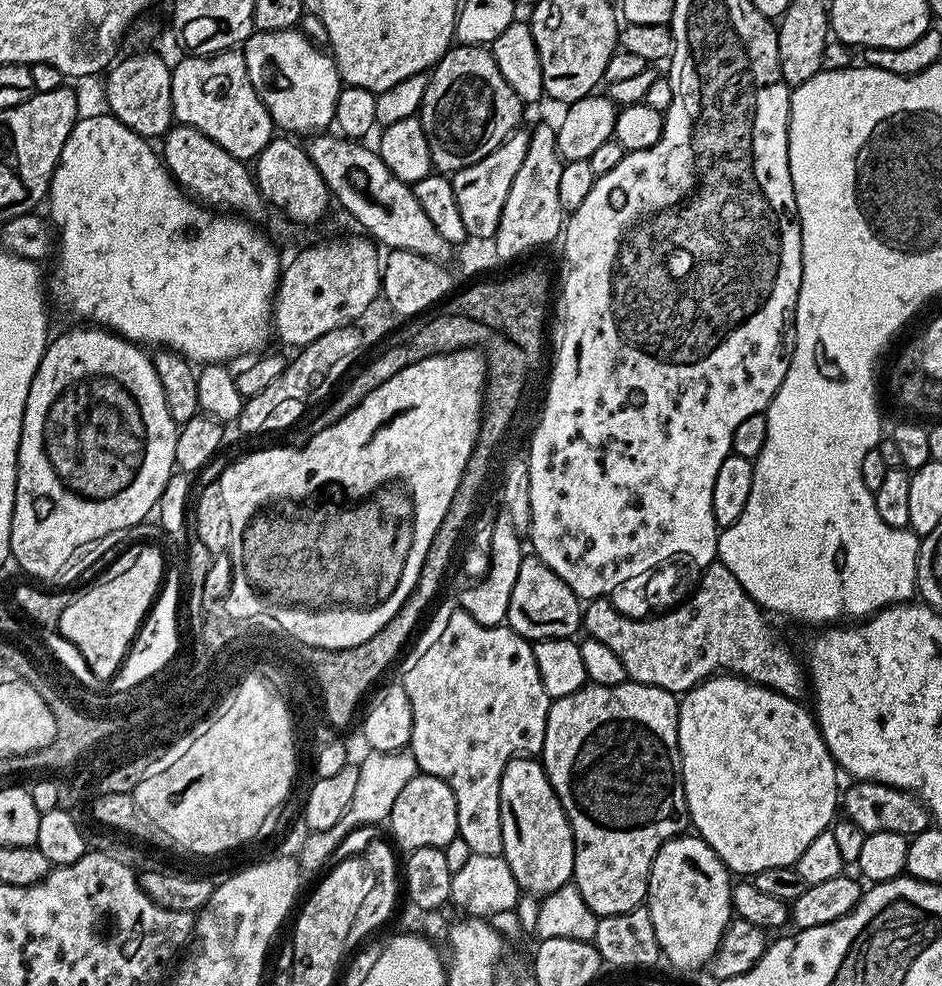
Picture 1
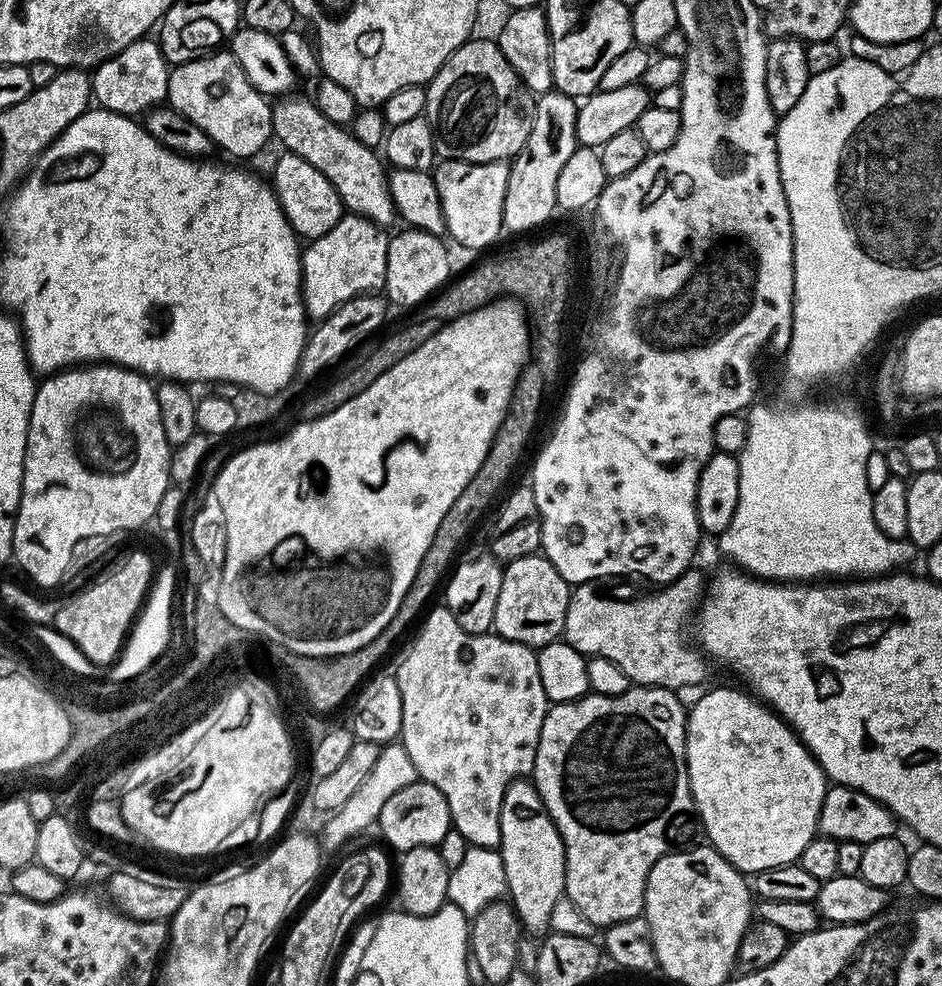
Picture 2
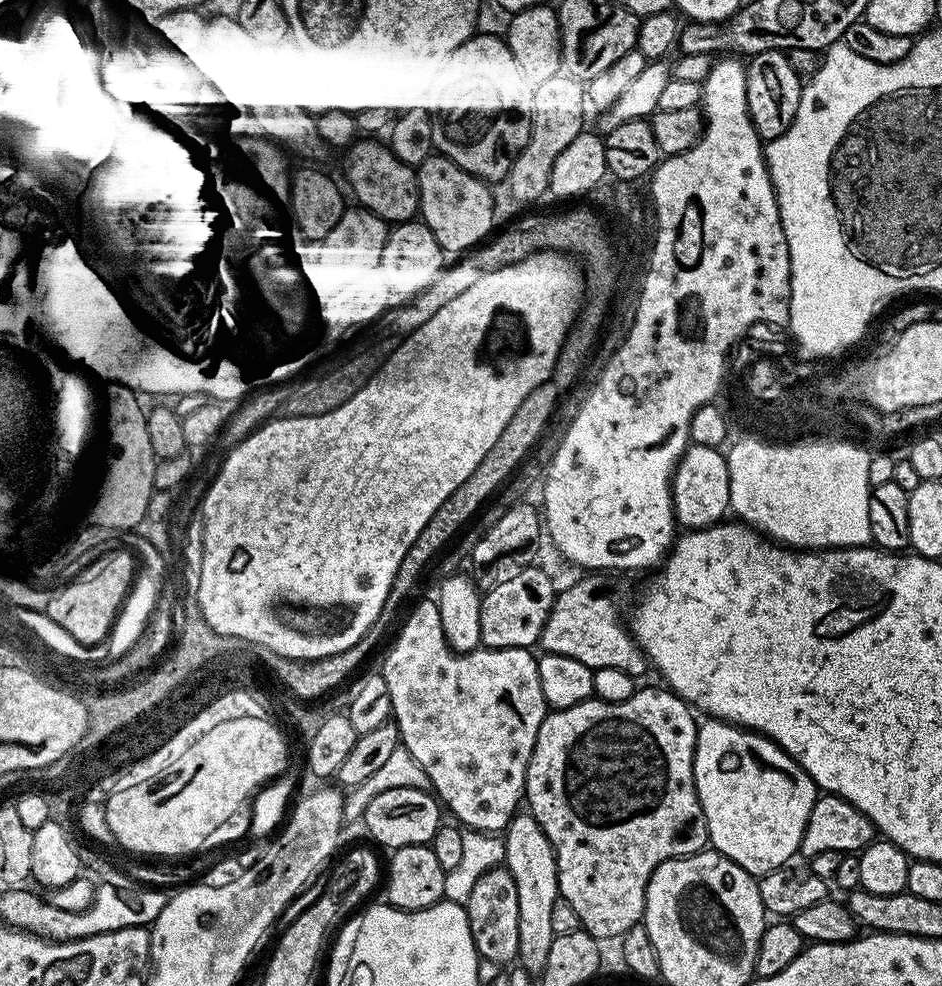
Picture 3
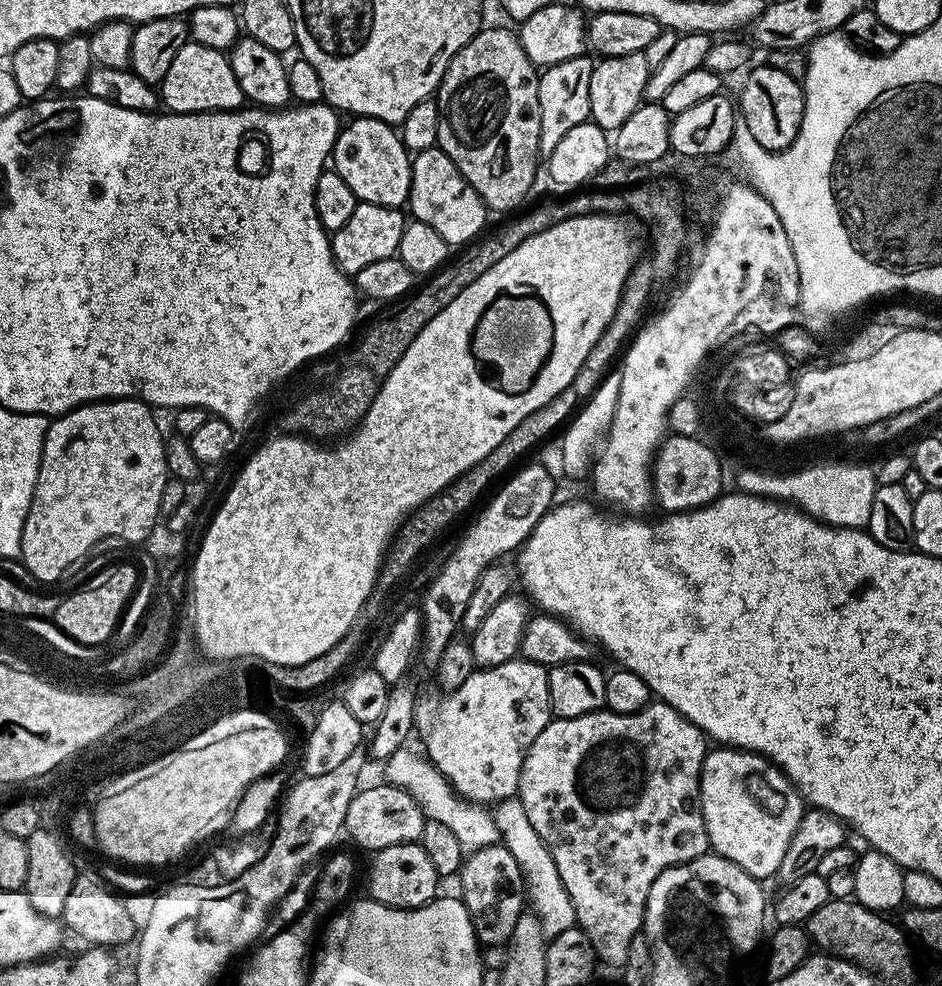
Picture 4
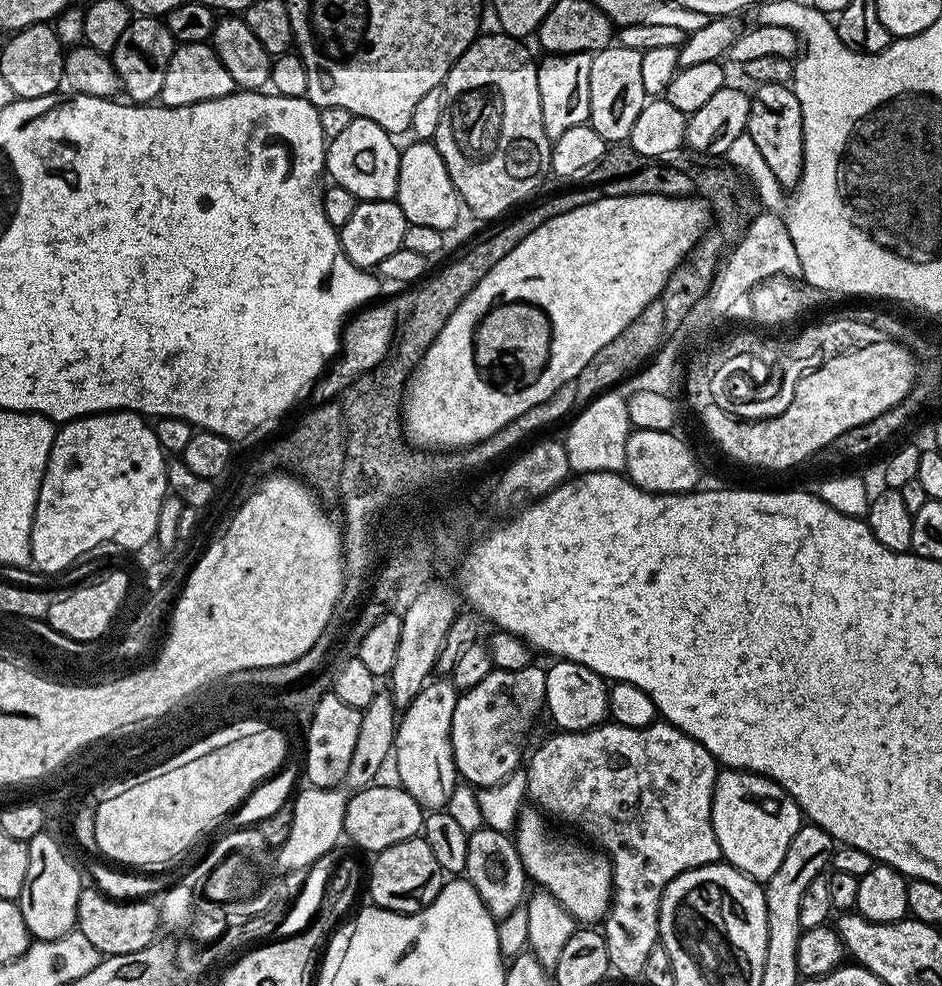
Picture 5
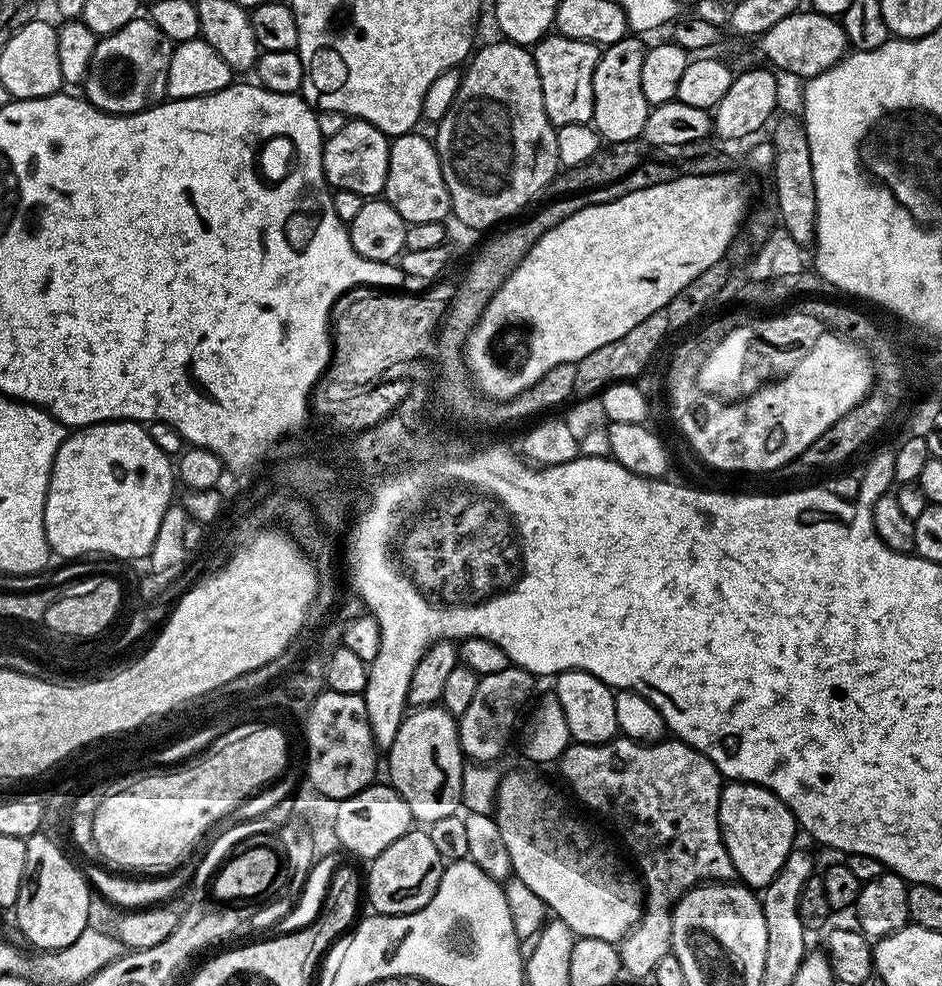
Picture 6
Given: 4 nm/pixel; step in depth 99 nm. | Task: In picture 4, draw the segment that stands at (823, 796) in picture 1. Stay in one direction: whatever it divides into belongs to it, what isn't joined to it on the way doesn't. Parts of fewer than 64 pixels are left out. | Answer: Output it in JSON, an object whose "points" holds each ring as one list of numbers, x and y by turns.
{"points":[[727,746,713,747,704,758,700,771,700,805,711,851,717,856,725,856,761,882,767,881,767,876,775,877,779,873,782,858,786,858,786,846,790,846,790,838,794,838,798,822,806,811,806,801,799,788,795,788,768,757]]}

